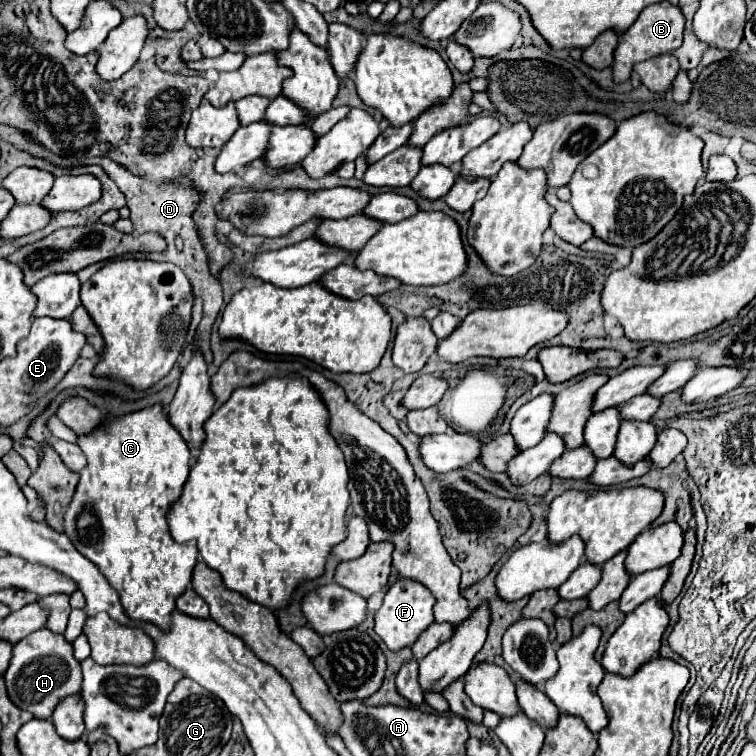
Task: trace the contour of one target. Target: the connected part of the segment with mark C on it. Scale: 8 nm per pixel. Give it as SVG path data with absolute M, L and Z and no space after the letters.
M161 403L103 421L91 433L79 435L77 445L87 457L87 467L81 471L75 495L65 509L63 531L77 551L99 567L109 585L119 593L121 605L131 619L151 621L157 627L167 629L169 615L175 609L175 599L187 589L187 585L191 585L191 573L197 563L195 541L177 543L171 537L165 519L167 507L179 497L189 475L189 447L181 433L171 425Z

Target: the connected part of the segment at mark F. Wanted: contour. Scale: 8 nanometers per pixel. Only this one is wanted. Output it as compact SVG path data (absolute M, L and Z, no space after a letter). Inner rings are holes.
M397 579L385 593L383 605L375 613L375 633L385 641L385 645L393 651L413 645L415 639L421 635L423 629L427 629L435 617L433 617L433 595L415 579Z

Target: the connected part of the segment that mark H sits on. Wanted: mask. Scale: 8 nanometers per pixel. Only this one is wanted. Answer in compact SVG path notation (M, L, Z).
M47 627L27 635L17 645L13 645L13 657L5 673L5 683L9 699L37 719L49 719L57 703L69 695L81 691L81 665L73 657L73 643L65 639L63 633L53 633Z

